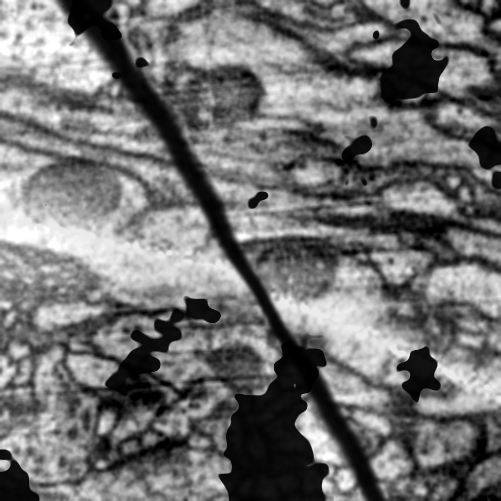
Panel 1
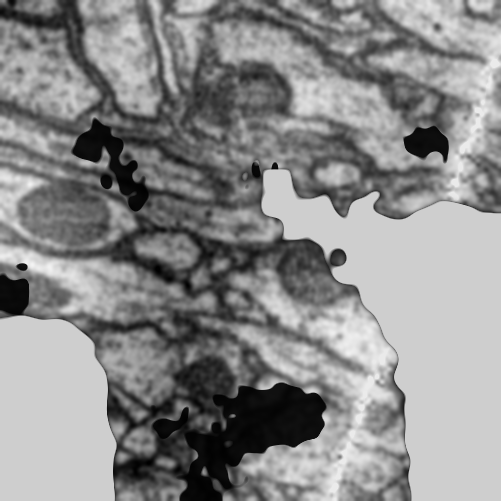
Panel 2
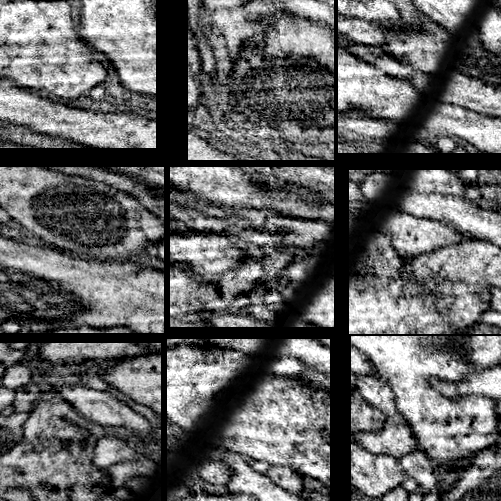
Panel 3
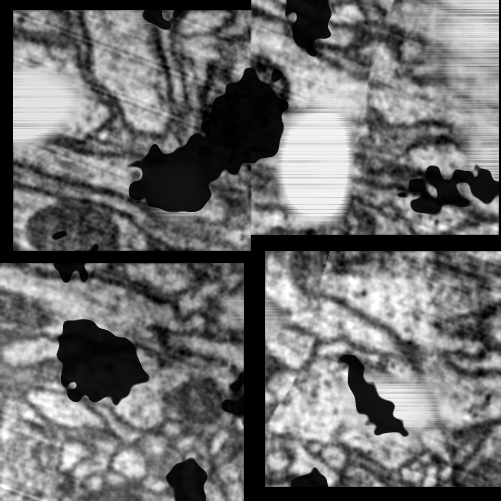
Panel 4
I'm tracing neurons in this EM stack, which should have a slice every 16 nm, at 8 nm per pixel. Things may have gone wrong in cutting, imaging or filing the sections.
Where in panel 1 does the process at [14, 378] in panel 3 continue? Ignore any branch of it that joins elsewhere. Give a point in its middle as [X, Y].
[18, 350]

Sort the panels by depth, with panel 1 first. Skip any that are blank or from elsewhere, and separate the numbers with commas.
1, 2, 4, 3

